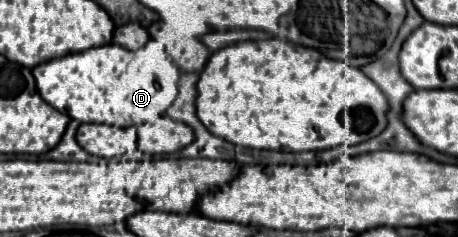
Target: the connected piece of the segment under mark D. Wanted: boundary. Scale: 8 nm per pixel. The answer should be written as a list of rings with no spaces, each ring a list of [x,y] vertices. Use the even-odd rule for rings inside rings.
[[[150,40],[140,50],[126,50],[116,44],[88,48],[84,52],[76,52],[76,54],[70,54],[64,58],[44,62],[44,64],[36,66],[32,70],[32,74],[36,78],[40,96],[48,104],[52,104],[56,110],[68,114],[70,118],[74,118],[78,122],[104,122],[104,124],[120,126],[120,128],[140,126],[152,118],[162,116],[178,96],[178,78],[180,78],[178,66],[170,60],[164,46],[156,40]]]

